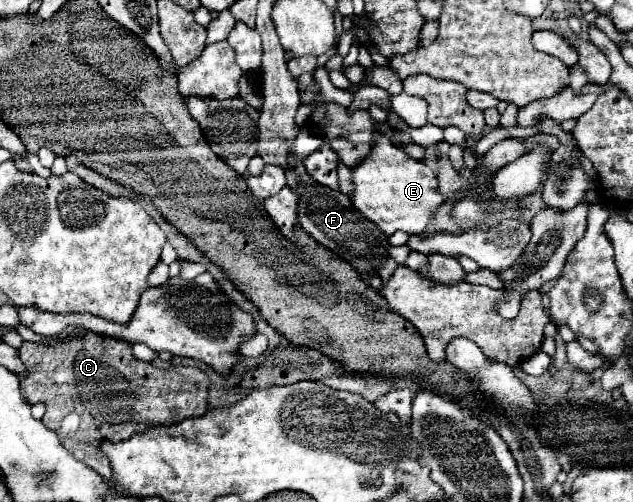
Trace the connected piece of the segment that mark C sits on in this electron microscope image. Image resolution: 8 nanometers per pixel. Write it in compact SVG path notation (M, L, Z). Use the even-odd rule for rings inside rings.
M90 330L84 332L82 336L74 336L54 344L22 342L22 346L18 348L18 356L26 366L26 374L18 374L24 402L46 404L46 414L42 418L42 424L58 434L62 446L70 450L70 454L74 454L78 460L82 460L86 466L106 476L108 480L112 478L112 472L106 456L98 452L98 440L106 438L118 442L150 426L150 422L176 424L182 418L202 416L208 406L208 378L198 368L182 365L171 365L168 370L156 368L150 362L142 362L134 358L132 346L128 342L106 338Z

